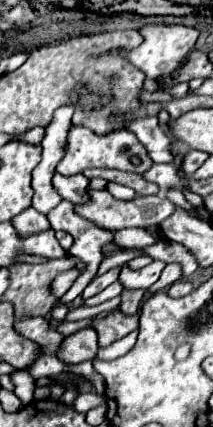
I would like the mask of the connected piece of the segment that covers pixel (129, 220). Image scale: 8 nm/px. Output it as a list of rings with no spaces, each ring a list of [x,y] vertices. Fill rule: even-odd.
[[[90,189],[90,197],[90,203],[74,207],[76,213],[110,231],[118,231],[124,227],[154,227],[174,211],[174,203],[158,195],[118,201],[108,191]]]

